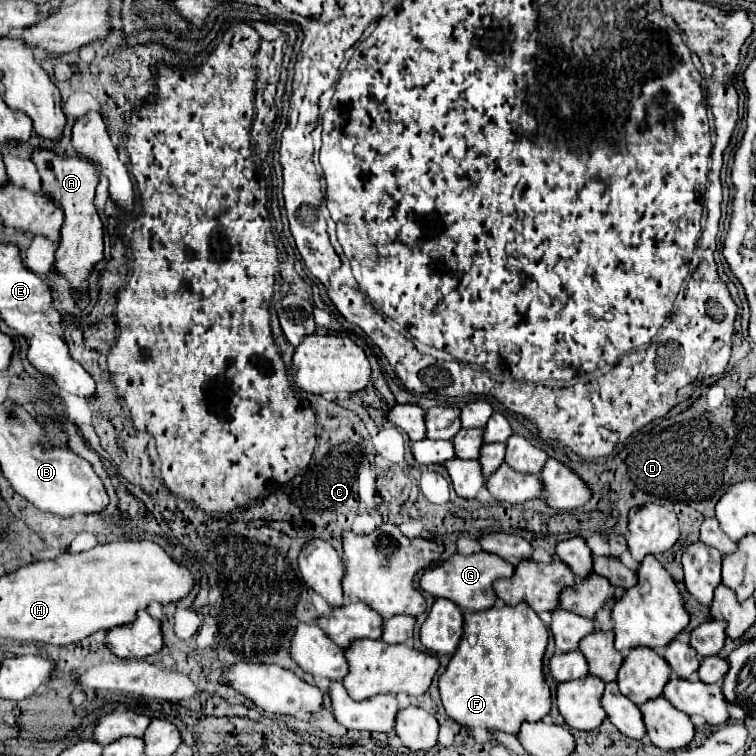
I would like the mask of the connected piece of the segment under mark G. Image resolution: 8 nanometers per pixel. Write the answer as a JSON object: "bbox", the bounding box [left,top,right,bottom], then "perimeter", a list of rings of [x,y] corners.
{"bbox":[420,551,514,611],"perimeter":[[[478,551],[472,555],[452,555],[450,559],[446,559],[444,563],[440,563],[434,569],[424,571],[422,579],[420,579],[420,589],[434,595],[434,597],[444,597],[450,599],[452,603],[456,603],[462,611],[470,609],[470,611],[482,611],[494,605],[494,591],[492,591],[492,583],[498,577],[510,577],[514,573],[514,565],[500,559],[494,553],[486,553],[486,551]]]}

